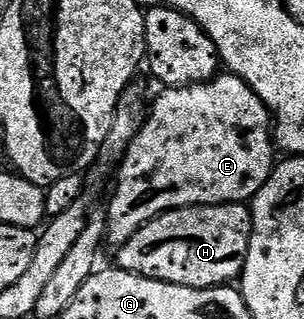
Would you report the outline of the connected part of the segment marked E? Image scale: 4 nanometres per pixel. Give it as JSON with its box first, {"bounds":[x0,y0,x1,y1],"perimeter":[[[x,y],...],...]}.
{"bounds":[108,74,276,246],"perimeter":[[[219,74],[207,83],[193,84],[190,88],[166,88],[163,93],[155,102],[154,109],[151,112],[149,109],[142,129],[130,143],[130,149],[116,172],[118,189],[108,207],[108,240],[114,246],[128,242],[138,228],[173,208],[253,201],[276,167],[271,117],[262,100],[239,76]]]}

